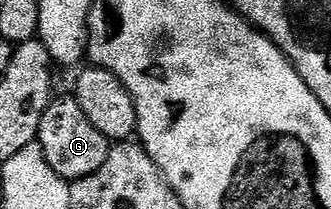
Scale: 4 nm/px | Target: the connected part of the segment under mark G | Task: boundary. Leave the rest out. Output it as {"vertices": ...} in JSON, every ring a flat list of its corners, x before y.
{"vertices":[[66,94,51,99,49,106,44,110,44,118,40,118,40,130,36,143,44,150,44,158,48,158,48,166,56,170,63,180,73,182,84,178,88,174,96,174,100,166,104,166,108,159,112,144,88,122,88,114,80,110,80,102,73,95]]}

